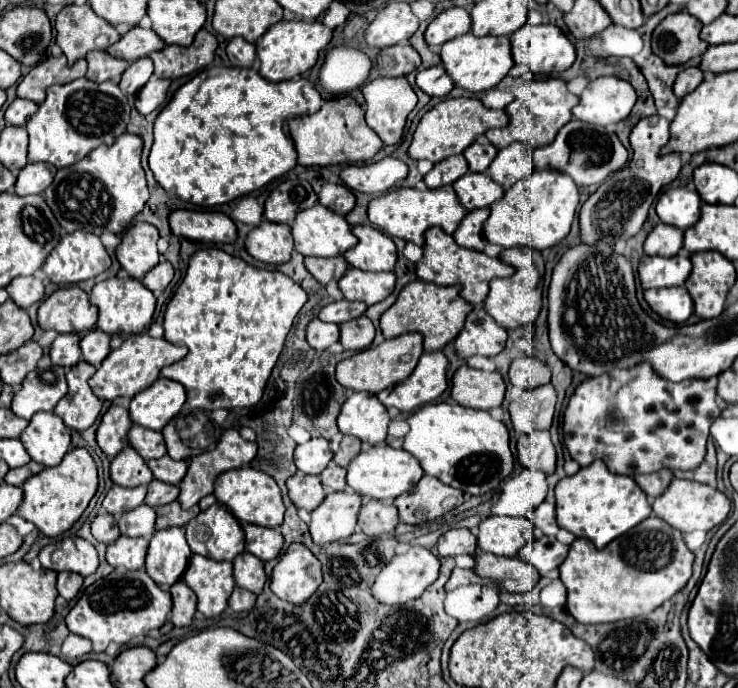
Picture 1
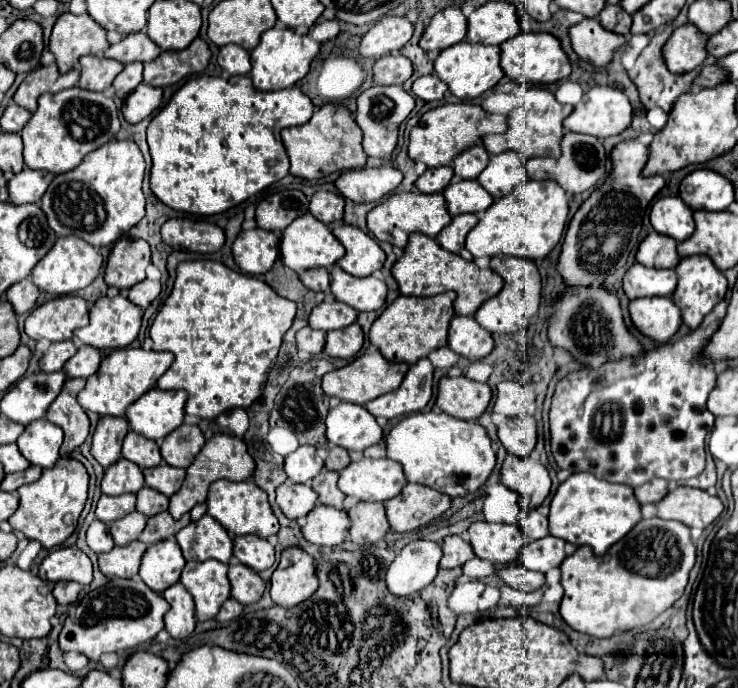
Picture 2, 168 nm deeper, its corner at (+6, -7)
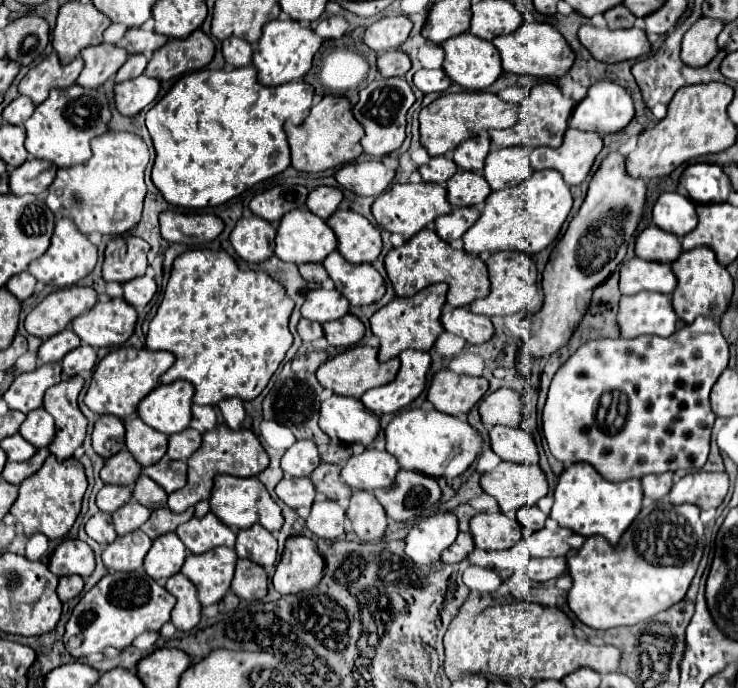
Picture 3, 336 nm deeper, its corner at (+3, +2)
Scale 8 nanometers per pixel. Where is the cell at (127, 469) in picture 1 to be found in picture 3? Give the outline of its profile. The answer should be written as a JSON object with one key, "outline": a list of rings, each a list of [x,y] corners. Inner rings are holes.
{"outline":[[[125,449],[119,451],[117,455],[109,457],[105,461],[105,467],[101,469],[103,483],[111,483],[111,485],[127,485],[127,487],[133,487],[139,475],[141,475],[141,465]]]}

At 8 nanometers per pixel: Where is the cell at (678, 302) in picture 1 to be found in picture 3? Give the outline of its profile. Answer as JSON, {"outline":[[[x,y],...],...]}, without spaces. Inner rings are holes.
{"outline":[[[643,291],[619,299],[617,325],[621,337],[639,335],[667,337],[677,327],[677,315],[673,311],[669,295]]]}

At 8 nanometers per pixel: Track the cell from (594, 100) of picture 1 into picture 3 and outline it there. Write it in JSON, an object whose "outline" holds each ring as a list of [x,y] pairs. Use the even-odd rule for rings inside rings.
{"outline":[[[593,83],[585,99],[575,107],[569,127],[595,131],[599,135],[617,133],[633,119],[633,99],[617,83]]]}

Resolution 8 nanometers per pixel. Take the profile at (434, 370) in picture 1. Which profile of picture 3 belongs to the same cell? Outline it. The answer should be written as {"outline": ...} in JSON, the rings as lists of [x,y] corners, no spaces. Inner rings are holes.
{"outline":[[[407,349],[399,355],[399,359],[401,359],[401,367],[395,381],[375,387],[361,397],[363,405],[371,409],[375,415],[401,411],[413,399],[417,399],[425,389],[427,369],[431,365],[429,353]]]}

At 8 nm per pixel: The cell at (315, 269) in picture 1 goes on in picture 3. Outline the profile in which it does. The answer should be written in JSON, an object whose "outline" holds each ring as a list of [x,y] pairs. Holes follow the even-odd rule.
{"outline":[[[307,263],[307,265],[299,265],[299,273],[303,275],[303,279],[311,281],[311,283],[323,283],[329,275],[325,271],[325,267],[321,263]]]}

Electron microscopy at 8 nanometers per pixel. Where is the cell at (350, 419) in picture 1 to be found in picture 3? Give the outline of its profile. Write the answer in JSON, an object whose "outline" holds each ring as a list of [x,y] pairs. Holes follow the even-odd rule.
{"outline":[[[331,395],[329,399],[325,399],[321,403],[321,411],[319,411],[319,427],[329,435],[329,437],[337,437],[339,441],[353,445],[353,443],[361,443],[365,447],[369,447],[373,443],[373,439],[379,433],[379,417],[369,411],[359,399],[355,397],[343,397],[343,395]]]}

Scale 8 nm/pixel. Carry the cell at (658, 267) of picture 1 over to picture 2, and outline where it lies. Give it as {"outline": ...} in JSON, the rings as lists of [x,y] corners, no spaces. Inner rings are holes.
{"outline":[[[636,262],[624,276],[624,292],[630,300],[644,296],[672,296],[674,288],[676,288],[674,270],[646,268]]]}

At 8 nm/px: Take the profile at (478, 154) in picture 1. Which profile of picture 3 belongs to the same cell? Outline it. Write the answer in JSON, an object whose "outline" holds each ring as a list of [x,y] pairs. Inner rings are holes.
{"outline":[[[479,131],[477,135],[473,135],[471,139],[463,141],[463,143],[455,149],[453,161],[457,163],[457,167],[461,167],[461,169],[465,169],[465,171],[481,173],[489,149],[491,149],[491,141],[489,141],[487,131]]]}

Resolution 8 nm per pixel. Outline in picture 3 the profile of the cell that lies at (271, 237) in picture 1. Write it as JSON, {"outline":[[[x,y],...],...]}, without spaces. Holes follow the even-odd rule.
{"outline":[[[259,217],[239,219],[229,237],[237,255],[247,263],[261,263],[269,259],[273,255],[273,239],[275,229]]]}

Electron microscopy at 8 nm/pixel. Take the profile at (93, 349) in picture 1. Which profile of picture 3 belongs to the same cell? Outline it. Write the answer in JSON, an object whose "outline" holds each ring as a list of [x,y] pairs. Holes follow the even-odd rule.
{"outline":[[[79,345],[77,349],[69,351],[63,357],[61,369],[63,369],[63,375],[67,375],[67,377],[85,375],[87,371],[91,371],[95,367],[95,361],[97,361],[97,351],[93,347]]]}

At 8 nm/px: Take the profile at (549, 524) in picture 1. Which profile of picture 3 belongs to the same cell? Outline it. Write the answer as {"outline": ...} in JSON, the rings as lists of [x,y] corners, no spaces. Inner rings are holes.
{"outline":[[[527,505],[527,507],[521,507],[517,511],[517,519],[523,527],[527,527],[531,531],[539,531],[545,525],[547,515],[537,505]]]}

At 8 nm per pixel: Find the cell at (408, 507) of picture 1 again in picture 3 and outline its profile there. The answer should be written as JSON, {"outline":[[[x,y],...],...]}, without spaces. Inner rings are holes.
{"outline":[[[399,471],[395,487],[375,489],[373,493],[393,521],[407,521],[423,509],[429,509],[441,497],[437,481],[429,475],[419,475],[417,471]]]}

